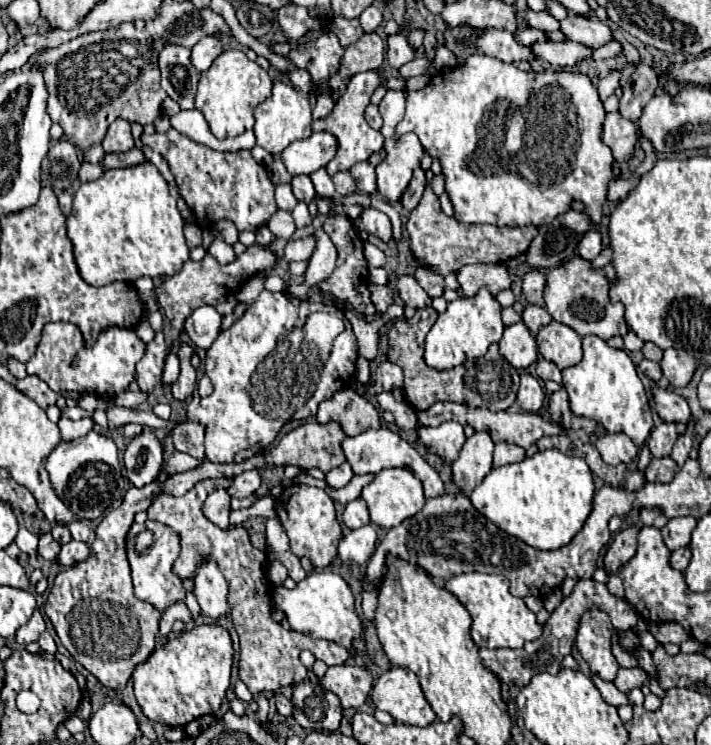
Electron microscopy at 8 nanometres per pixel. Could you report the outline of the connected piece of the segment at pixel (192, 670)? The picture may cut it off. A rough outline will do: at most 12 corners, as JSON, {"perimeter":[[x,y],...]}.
{"perimeter":[[220,625],[170,639],[132,673],[150,721],[216,713],[230,687]]}

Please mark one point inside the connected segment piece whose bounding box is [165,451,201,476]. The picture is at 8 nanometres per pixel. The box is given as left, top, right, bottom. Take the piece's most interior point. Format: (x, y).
(180, 462)

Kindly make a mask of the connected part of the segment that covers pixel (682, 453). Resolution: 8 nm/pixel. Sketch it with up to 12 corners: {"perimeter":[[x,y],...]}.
{"perimeter":[[688,433],[678,435],[670,457],[682,467],[692,449]]}

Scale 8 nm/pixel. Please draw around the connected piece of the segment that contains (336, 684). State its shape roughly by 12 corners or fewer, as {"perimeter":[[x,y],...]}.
{"perimeter":[[336,665],[320,687],[360,709],[372,689],[366,667]]}

